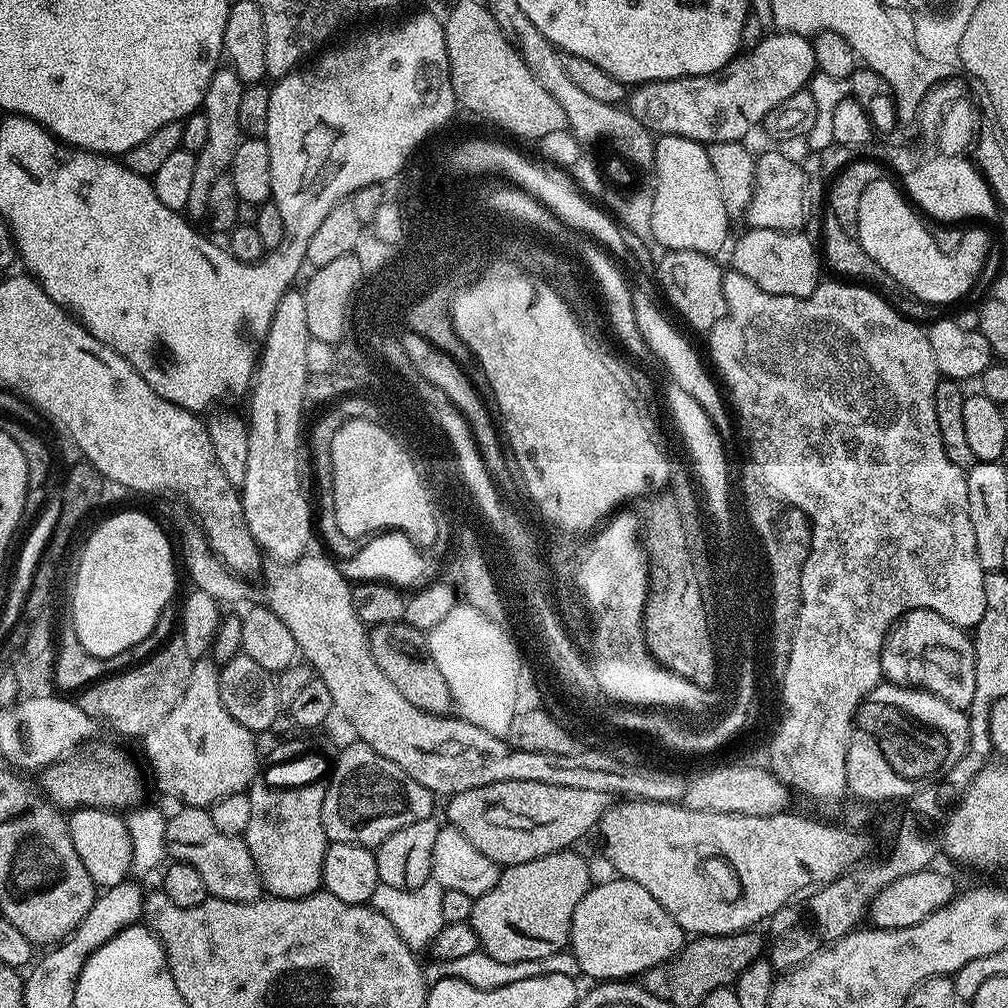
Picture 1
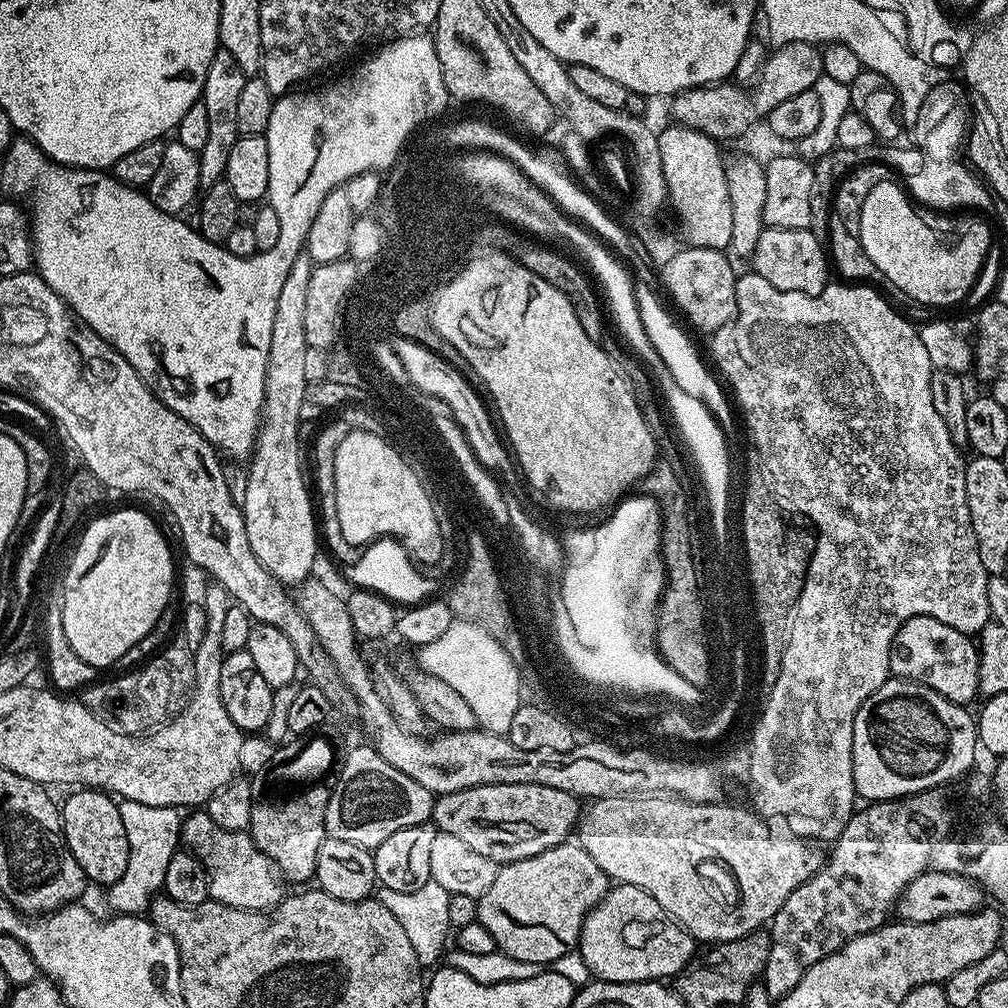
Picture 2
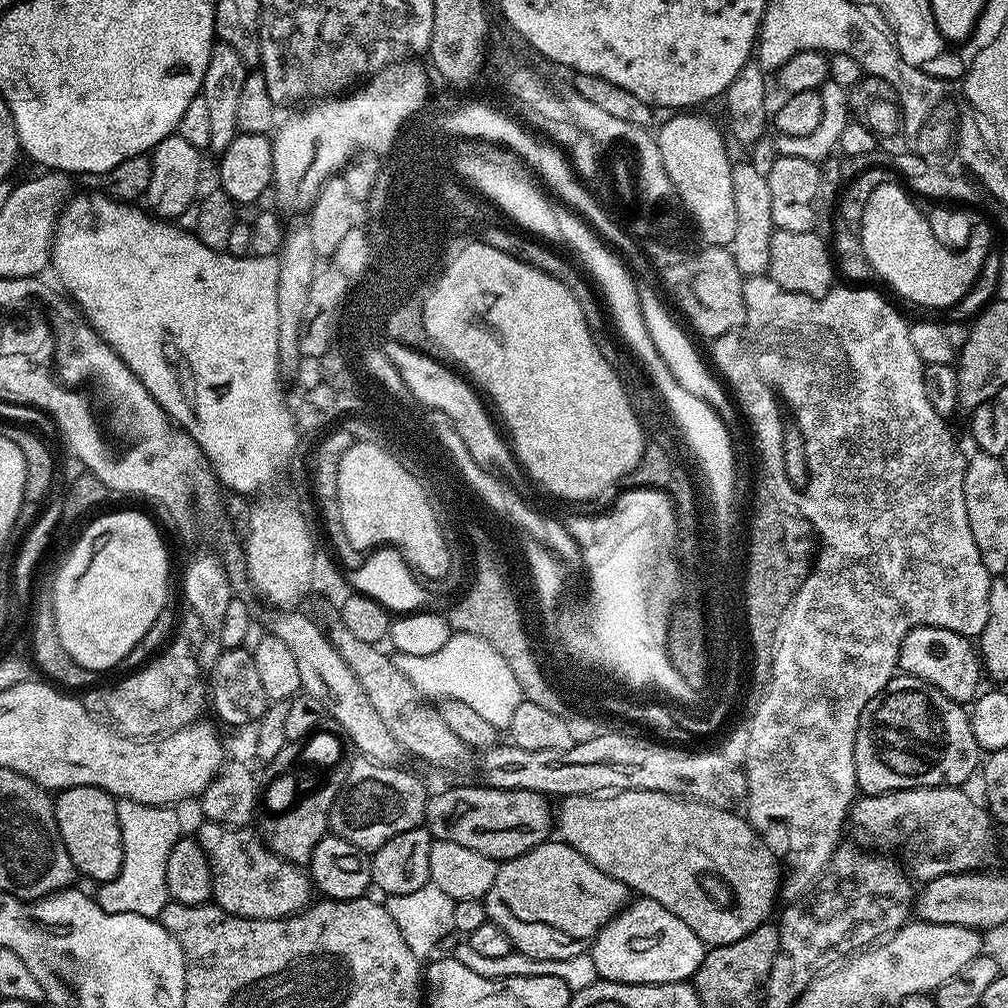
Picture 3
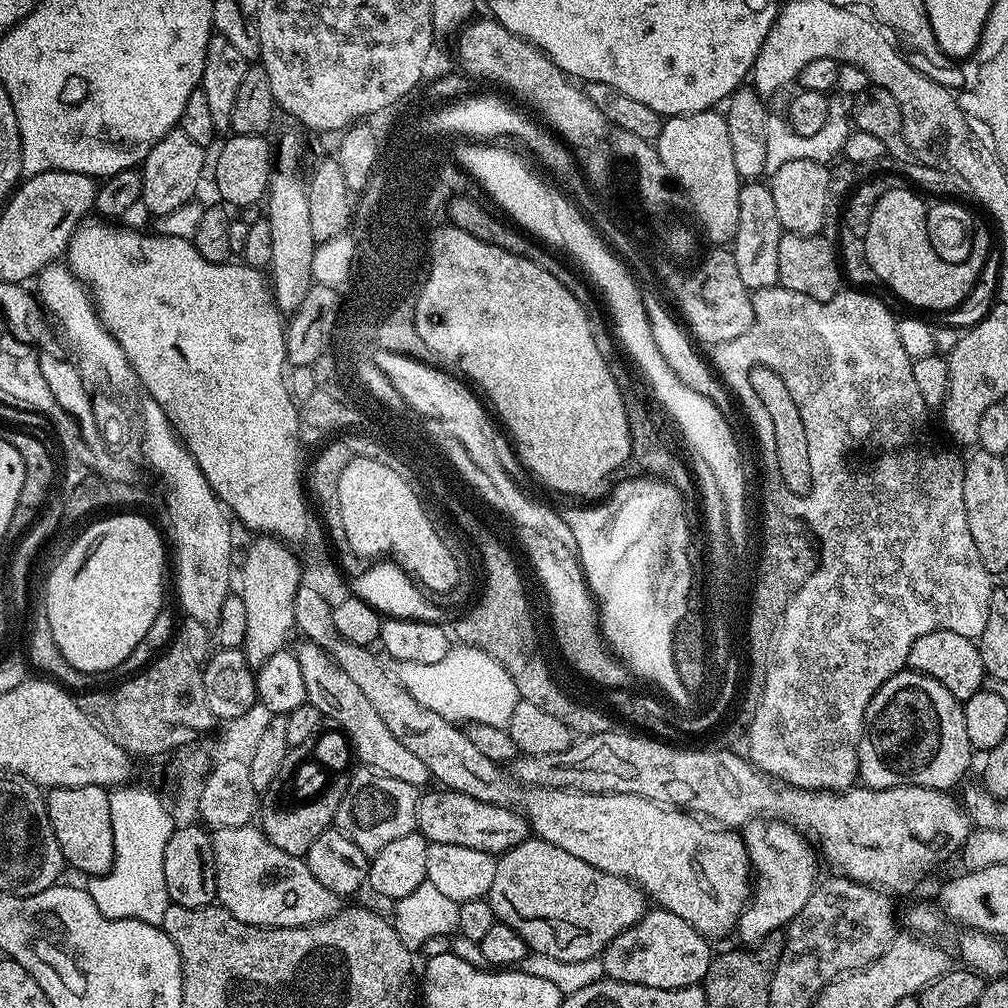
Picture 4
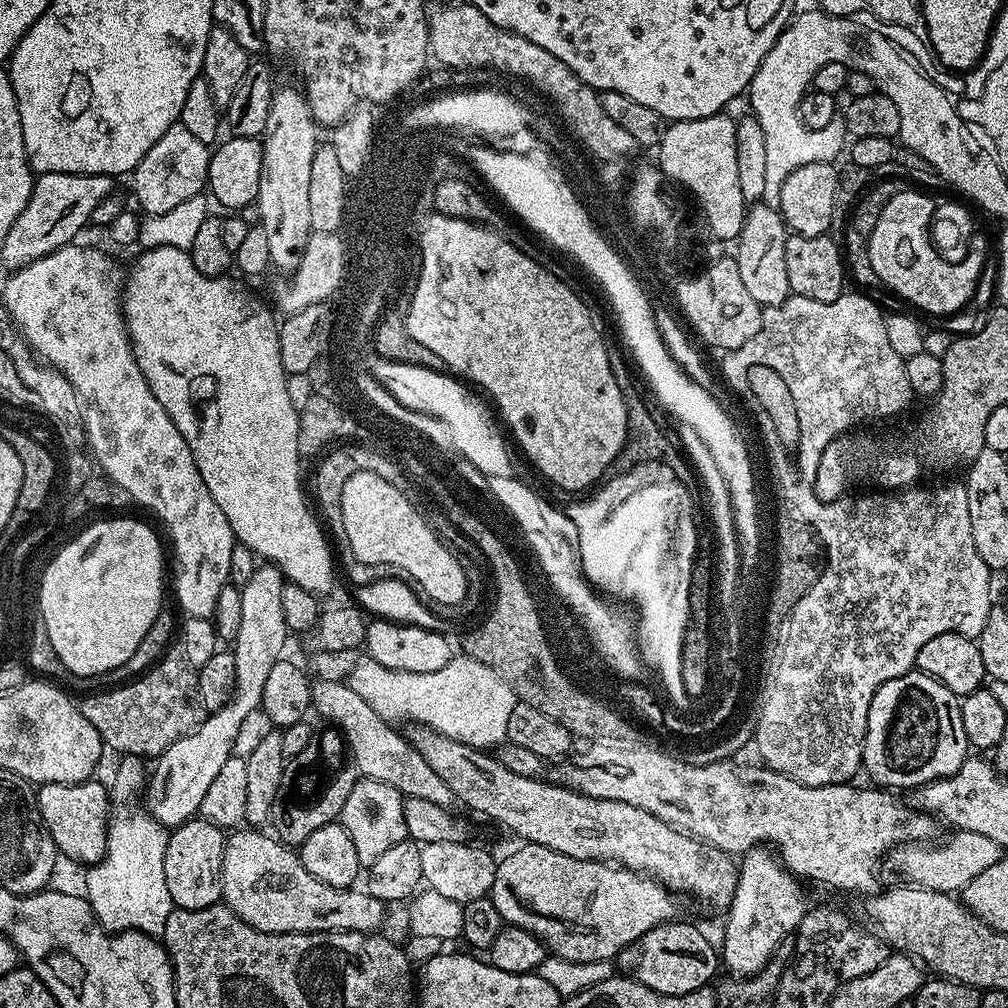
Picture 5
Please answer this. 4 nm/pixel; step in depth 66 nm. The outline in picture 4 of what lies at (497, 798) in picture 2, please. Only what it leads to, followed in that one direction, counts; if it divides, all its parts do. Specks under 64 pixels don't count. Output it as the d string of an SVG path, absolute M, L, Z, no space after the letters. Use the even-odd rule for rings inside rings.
M436 790L417 799L417 831L431 844L467 846L471 849L499 854L508 851L529 837L530 829L524 816L515 809L482 803L461 792Z

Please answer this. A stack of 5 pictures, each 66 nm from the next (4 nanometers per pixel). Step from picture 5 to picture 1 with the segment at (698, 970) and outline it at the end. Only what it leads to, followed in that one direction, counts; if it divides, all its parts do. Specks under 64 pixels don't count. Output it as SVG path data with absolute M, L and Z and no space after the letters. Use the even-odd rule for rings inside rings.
M611 878L605 884L593 883L578 902L572 919L570 951L581 973L592 982L628 982L643 976L646 970L664 964L680 953L686 943L686 933L638 882Z

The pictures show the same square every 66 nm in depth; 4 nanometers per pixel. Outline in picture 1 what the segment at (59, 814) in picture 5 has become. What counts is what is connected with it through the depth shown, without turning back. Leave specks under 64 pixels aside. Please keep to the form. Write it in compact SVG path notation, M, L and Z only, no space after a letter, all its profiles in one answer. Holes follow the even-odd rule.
M77 808L67 817L70 842L86 866L86 874L97 889L113 888L125 883L132 872L132 843L127 819L111 808Z

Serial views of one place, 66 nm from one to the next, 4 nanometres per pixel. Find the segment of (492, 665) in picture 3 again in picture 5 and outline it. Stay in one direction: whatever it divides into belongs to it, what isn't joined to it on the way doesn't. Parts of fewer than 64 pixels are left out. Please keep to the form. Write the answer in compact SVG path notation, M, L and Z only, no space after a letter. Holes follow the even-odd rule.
M463 654L453 655L442 670L426 674L395 672L383 668L377 660L364 658L360 668L353 670L350 683L383 720L412 720L408 722L427 726L433 732L481 750L491 749L507 737L510 710L518 703L512 688L504 687L492 672Z

